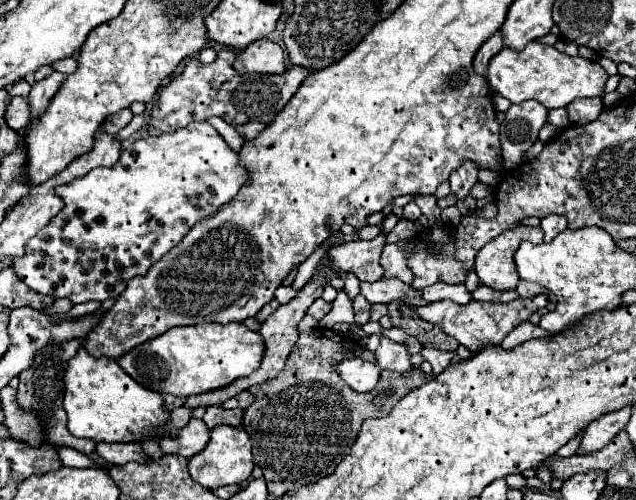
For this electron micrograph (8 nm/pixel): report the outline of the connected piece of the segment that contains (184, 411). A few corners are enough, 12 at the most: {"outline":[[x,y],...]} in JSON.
{"outline":[[175,408],[171,412],[171,426],[181,430],[191,420],[191,408]]}

